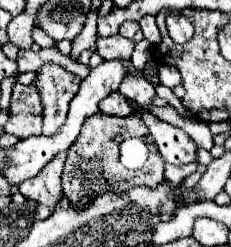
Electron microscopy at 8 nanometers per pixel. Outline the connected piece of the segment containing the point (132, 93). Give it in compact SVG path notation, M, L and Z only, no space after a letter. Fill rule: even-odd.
M127 76L125 82L121 82L119 92L125 94L131 102L147 106L149 100L155 96L155 88L141 76Z

